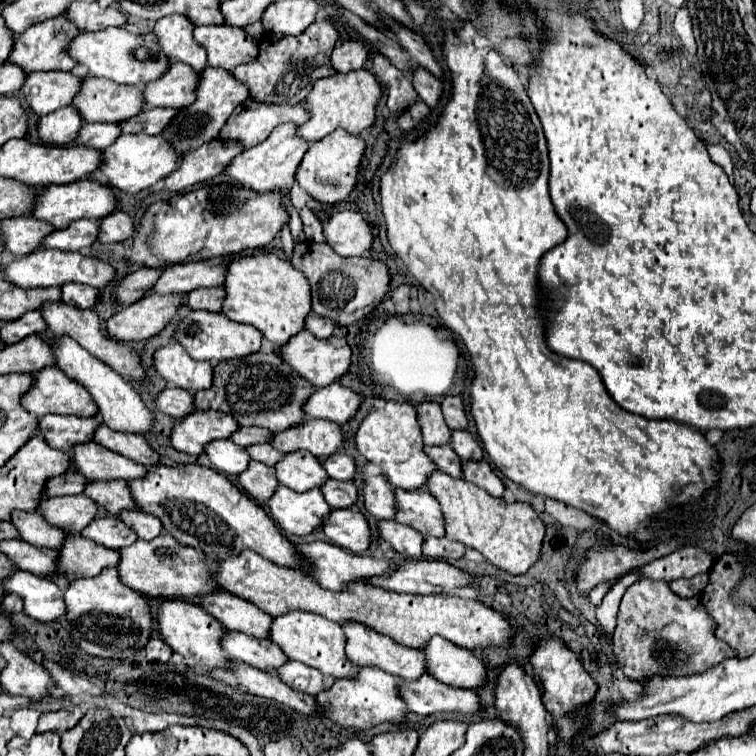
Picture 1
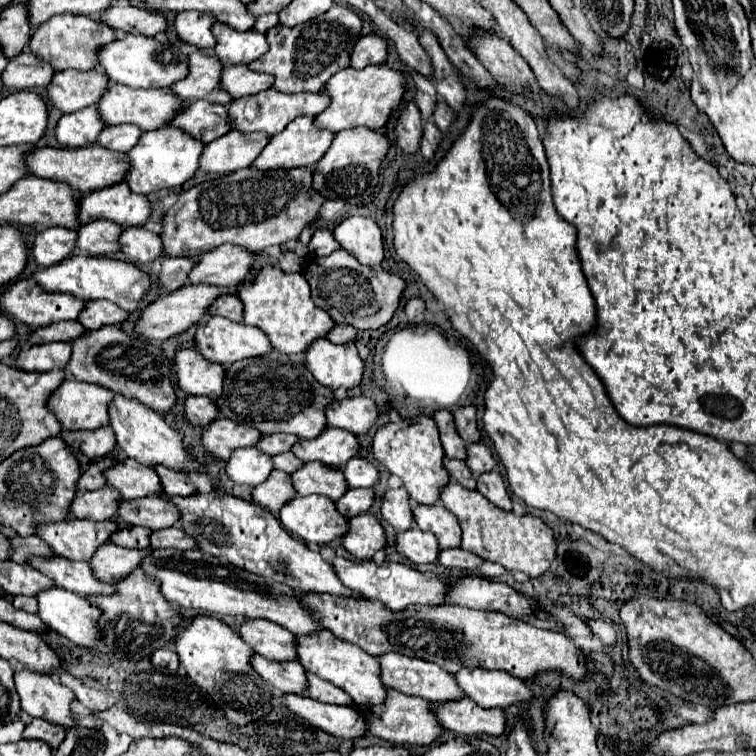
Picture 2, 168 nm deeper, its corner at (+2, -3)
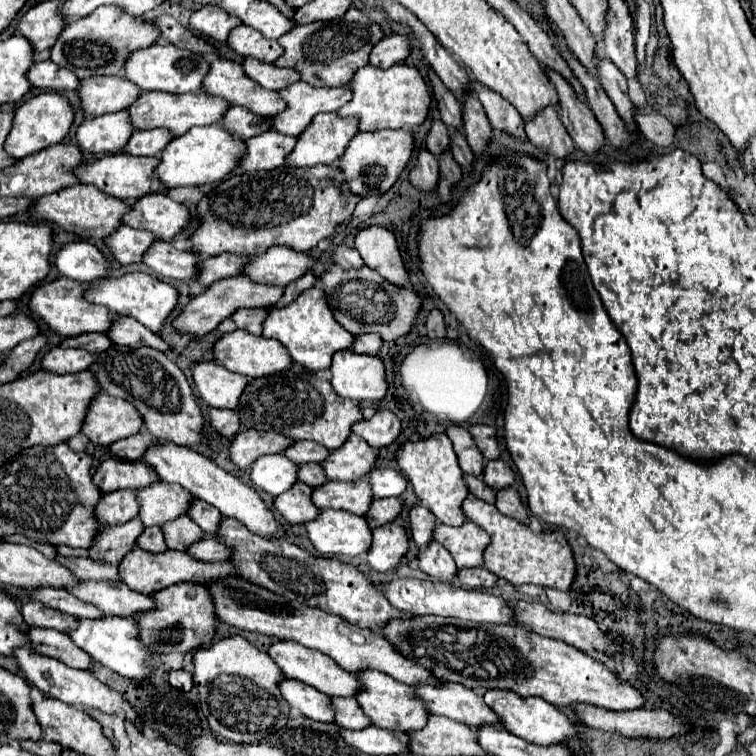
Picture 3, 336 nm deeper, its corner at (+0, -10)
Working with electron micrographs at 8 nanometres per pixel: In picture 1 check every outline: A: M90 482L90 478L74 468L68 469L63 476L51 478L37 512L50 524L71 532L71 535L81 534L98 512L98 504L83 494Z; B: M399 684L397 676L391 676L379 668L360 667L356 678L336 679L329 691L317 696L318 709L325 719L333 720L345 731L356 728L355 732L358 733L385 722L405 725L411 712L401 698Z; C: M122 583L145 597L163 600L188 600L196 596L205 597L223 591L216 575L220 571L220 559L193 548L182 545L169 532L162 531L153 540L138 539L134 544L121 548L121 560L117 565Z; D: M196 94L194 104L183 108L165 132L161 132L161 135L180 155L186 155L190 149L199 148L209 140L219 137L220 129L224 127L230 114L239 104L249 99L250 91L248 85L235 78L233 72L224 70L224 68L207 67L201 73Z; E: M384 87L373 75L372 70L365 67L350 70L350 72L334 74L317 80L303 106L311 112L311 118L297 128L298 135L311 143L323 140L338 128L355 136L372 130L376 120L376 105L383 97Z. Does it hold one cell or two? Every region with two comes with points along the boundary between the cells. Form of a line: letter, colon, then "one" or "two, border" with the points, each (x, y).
A: two, border (82, 493), (63, 495), (45, 497)
B: one
C: one
D: one
E: one

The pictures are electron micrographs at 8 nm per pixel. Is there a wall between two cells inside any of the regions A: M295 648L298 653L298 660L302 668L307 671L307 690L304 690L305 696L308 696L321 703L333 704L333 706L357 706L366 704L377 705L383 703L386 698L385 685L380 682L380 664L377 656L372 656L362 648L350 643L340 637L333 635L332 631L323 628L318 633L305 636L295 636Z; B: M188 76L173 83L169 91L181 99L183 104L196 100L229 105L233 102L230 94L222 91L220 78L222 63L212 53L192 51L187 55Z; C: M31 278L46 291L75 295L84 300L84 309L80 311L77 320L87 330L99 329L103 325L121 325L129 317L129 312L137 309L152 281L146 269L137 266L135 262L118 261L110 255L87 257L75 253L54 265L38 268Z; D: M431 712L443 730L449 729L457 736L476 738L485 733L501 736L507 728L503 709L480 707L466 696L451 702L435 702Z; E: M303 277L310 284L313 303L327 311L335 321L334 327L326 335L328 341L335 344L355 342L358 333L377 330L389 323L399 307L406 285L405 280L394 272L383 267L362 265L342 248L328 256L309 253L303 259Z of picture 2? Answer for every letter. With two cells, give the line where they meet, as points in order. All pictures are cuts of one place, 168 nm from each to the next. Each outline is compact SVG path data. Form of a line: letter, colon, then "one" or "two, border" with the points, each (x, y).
A: two, border (307, 672), (310, 671), (318, 674), (339, 686), (351, 699), (352, 704)
B: one
C: two, border (85, 302), (95, 298), (106, 299), (128, 312)
D: one
E: two, border (335, 324), (344, 322), (360, 331)

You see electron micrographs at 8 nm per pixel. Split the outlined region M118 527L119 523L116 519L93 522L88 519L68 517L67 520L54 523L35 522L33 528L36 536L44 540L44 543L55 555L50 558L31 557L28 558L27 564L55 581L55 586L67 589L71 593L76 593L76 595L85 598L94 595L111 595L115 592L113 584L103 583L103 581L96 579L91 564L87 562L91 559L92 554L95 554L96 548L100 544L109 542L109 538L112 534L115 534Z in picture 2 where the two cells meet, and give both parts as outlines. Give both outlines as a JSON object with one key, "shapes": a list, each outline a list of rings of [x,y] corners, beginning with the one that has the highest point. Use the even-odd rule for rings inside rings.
{"shapes":[[[[73,517],[54,523],[35,522],[33,526],[36,536],[44,540],[54,554],[87,562],[100,544],[109,542],[118,527],[116,519],[93,522]]],[[[55,554],[50,558],[28,558],[27,564],[55,581],[55,586],[85,598],[94,595],[111,595],[115,592],[113,584],[96,579],[91,564],[87,561],[65,559]]]]}

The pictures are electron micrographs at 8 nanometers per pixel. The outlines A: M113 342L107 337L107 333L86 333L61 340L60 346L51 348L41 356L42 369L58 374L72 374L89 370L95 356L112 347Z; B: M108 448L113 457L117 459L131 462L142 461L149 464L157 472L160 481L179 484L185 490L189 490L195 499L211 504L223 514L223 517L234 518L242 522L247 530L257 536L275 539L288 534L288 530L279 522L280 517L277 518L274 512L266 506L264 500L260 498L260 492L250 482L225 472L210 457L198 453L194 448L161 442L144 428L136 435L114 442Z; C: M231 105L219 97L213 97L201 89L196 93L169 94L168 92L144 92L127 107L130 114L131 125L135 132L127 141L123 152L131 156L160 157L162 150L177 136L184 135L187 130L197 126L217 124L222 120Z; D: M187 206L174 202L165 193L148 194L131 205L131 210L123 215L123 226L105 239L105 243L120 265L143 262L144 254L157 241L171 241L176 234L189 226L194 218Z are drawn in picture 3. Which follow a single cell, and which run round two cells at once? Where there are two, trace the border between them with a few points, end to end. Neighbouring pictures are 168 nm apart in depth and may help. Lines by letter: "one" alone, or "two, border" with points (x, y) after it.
A: two, border (60, 346), (80, 347), (89, 351), (94, 356)
B: two, border (162, 443), (153, 444), (144, 453), (141, 458), (142, 460)
C: two, border (135, 131), (156, 126), (170, 129), (177, 135)
D: two, border (123, 225), (148, 229), (159, 239)

